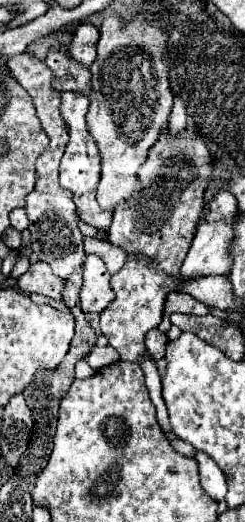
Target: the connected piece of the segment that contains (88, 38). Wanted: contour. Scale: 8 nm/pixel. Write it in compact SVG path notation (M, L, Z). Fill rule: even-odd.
M82 23L76 31L74 31L74 39L72 39L72 45L70 45L70 51L68 55L90 67L94 57L96 57L96 43L98 43L98 29L92 25L92 23Z

